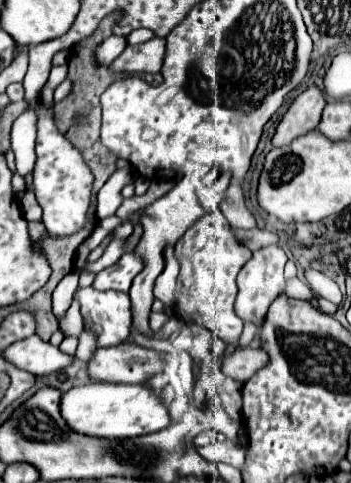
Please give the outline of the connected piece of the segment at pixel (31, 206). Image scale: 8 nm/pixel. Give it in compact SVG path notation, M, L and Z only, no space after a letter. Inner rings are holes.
M29 190L29 192L21 194L19 204L21 204L23 214L25 214L25 218L27 218L29 222L41 222L41 206L39 206L39 202L37 202L37 198L35 198L35 192Z

